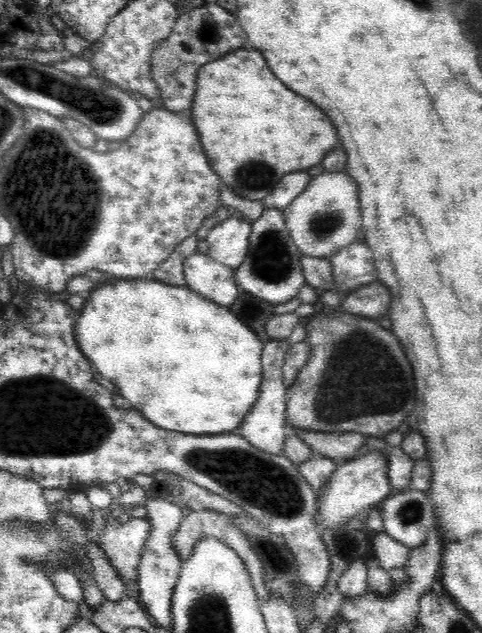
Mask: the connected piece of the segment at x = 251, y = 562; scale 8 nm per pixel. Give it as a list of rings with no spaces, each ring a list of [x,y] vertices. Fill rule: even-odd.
[[[200,510],[200,512],[190,511],[188,515],[184,516],[184,520],[180,522],[180,528],[176,530],[176,534],[172,534],[174,549],[178,551],[178,557],[182,559],[182,562],[192,554],[193,548],[196,546],[198,540],[208,535],[214,535],[214,537],[224,541],[224,543],[228,543],[228,546],[236,551],[236,554],[244,561],[248,573],[250,573],[252,586],[256,591],[256,595],[258,595],[259,602],[261,602],[262,599],[266,599],[272,592],[264,585],[264,566],[262,566],[262,562],[260,562],[258,551],[250,547],[250,538],[240,529],[234,527],[232,523],[229,523],[228,519],[220,515],[219,512],[214,512],[213,510]]]

